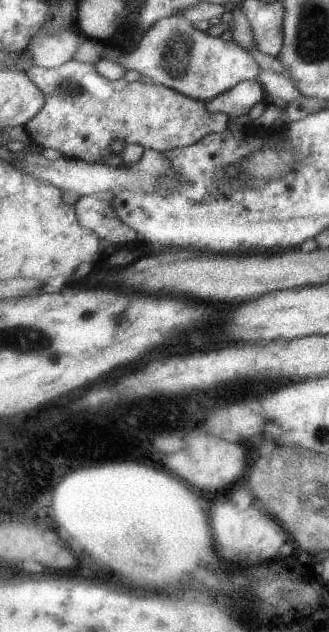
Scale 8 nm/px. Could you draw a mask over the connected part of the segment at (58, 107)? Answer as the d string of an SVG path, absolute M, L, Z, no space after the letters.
M74 60L66 61L64 64L61 64L56 68L40 68L39 66L31 66L28 70L24 71L26 76L40 89L42 93L43 99L45 100L45 104L42 105L42 109L34 115L23 127L26 129L30 140L32 141L32 145L40 146L44 148L52 148L58 150L63 157L71 158L74 160L81 160L85 163L95 163L102 162L105 163L105 159L110 152L110 145L112 141L118 139L124 141L125 143L137 144L140 145L143 149L151 148L156 152L162 154L170 149L176 147L185 147L195 142L198 142L202 137L205 137L210 133L222 132L227 129L226 123L228 123L228 117L225 114L211 113L205 108L205 103L200 102L199 100L189 99L172 89L163 87L162 85L156 84L155 82L151 85L146 85L139 83L138 81L133 83L127 83L122 78L120 80L108 80L104 77L98 75L95 71L95 65L93 63L77 63Z

